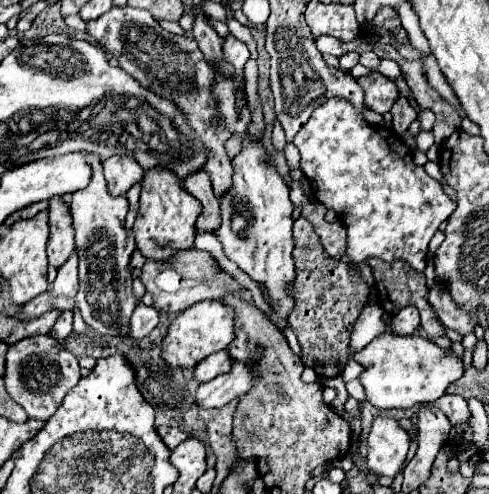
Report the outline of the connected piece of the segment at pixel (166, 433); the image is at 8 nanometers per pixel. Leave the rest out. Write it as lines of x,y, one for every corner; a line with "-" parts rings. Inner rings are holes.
159,426
159,428
157,428
157,432
159,432
161,440
167,444
167,448
169,448
169,450
177,448
183,440
187,440
187,438
189,438
189,434
187,434
187,432
183,432
183,430
181,430
181,428
177,428
177,426

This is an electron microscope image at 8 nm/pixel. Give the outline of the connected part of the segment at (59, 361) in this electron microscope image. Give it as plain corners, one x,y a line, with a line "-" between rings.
35,334
9,346
5,362
5,388
9,396
25,408
29,418
49,420
59,408
65,394
79,382
79,362
51,334

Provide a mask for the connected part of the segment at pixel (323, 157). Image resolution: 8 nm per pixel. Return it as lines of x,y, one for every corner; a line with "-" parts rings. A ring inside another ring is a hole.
337,96
311,114
305,128
297,132
293,144
301,154
301,170
311,184
313,198
327,206
327,210
333,210
345,224
347,254
353,262
363,264
369,256
375,256
385,262
403,260
413,268
425,268
427,244
457,204
443,192
437,180
433,180
421,166
413,164
411,150
395,132
391,134
389,130
379,130
367,124
363,114
357,112
349,100

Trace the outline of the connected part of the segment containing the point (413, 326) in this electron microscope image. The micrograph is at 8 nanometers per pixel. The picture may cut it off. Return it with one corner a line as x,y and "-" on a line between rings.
405,306
401,308
393,320
391,320
391,328
397,336
409,336
419,328
419,312
415,306

